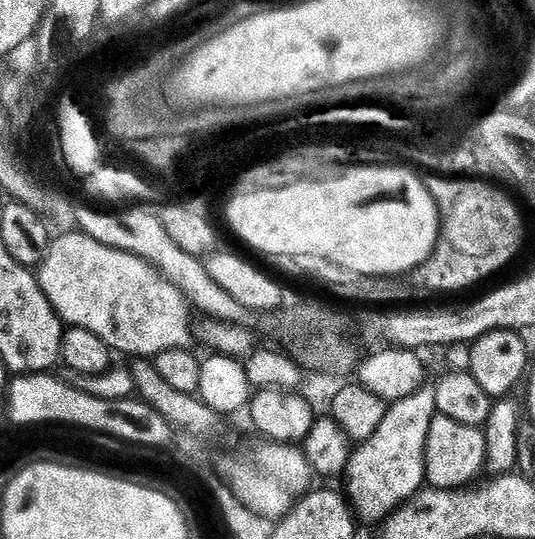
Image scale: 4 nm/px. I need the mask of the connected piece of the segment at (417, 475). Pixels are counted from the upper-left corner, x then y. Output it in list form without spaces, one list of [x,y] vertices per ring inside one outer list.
[[[417,387],[400,400],[387,405],[382,422],[368,440],[361,440],[352,449],[354,462],[348,466],[364,466],[364,494],[352,502],[354,512],[361,521],[383,521],[389,512],[393,512],[415,495],[425,485],[426,442],[430,434],[432,420],[437,416],[436,394],[431,387]]]

